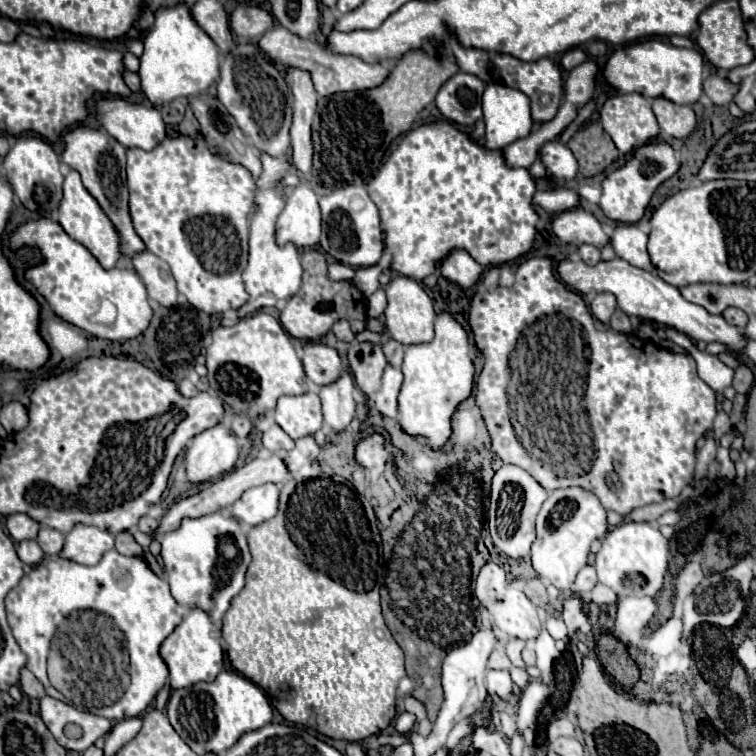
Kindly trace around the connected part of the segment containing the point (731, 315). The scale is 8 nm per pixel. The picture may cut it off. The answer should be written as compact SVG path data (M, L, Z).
M730 306L728 310L724 310L722 318L724 318L728 324L734 324L734 326L738 326L738 328L744 328L744 326L748 324L748 314L746 314L744 310L740 310L740 308L734 308L734 306Z

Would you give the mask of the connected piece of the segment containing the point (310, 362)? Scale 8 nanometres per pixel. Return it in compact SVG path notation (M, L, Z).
M320 342L304 344L302 362L304 362L306 376L318 386L328 386L336 382L336 378L340 378L342 374L342 362L340 362L338 352Z

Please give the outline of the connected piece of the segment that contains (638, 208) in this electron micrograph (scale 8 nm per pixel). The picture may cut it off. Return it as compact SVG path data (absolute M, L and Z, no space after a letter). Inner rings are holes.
M642 142L640 148L636 150L634 158L630 162L626 162L626 166L614 170L612 174L608 174L604 178L604 182L602 182L602 200L600 200L602 212L614 222L624 222L624 224L638 222L644 216L646 208L648 208L650 196L678 168L680 168L680 164L674 158L674 150L666 142Z

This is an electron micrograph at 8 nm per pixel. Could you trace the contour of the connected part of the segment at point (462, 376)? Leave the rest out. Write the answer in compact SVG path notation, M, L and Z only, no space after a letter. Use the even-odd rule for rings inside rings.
M442 312L442 314L438 314L438 320L436 320L434 340L428 344L408 346L404 352L404 364L402 364L404 382L402 382L402 388L398 394L398 412L400 412L398 424L400 424L402 432L406 432L408 436L424 438L428 442L430 450L444 448L444 444L448 442L448 438L452 434L452 416L454 416L458 404L464 402L472 392L474 364L468 356L468 350L470 350L470 344L468 344L466 330L448 312Z

